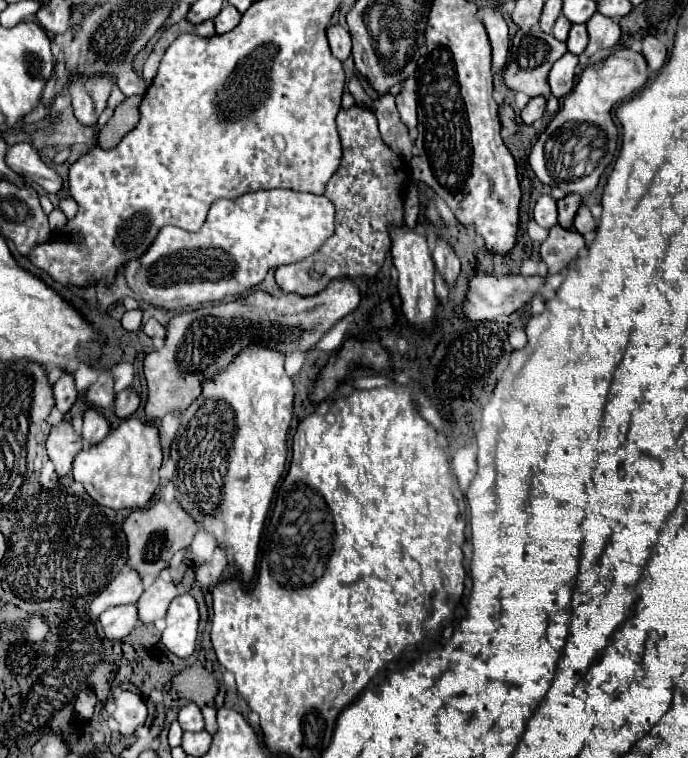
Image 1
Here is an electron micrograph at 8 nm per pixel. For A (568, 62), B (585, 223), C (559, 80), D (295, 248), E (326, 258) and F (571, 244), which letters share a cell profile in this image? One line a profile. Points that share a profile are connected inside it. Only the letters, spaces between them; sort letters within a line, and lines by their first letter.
A C
B
D
E
F

